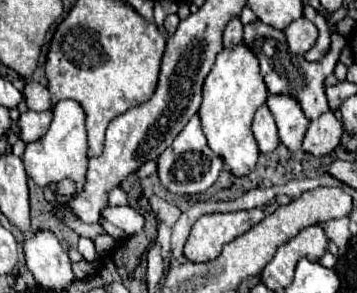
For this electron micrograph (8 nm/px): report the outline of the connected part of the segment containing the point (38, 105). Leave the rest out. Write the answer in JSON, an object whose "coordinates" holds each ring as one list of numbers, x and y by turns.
{"coordinates":[[28,82,28,84,26,84,26,88,24,88,24,98,26,98,28,110,44,112,44,110,50,110,50,108,52,108,48,88,44,88,44,86,38,84,38,82]]}

